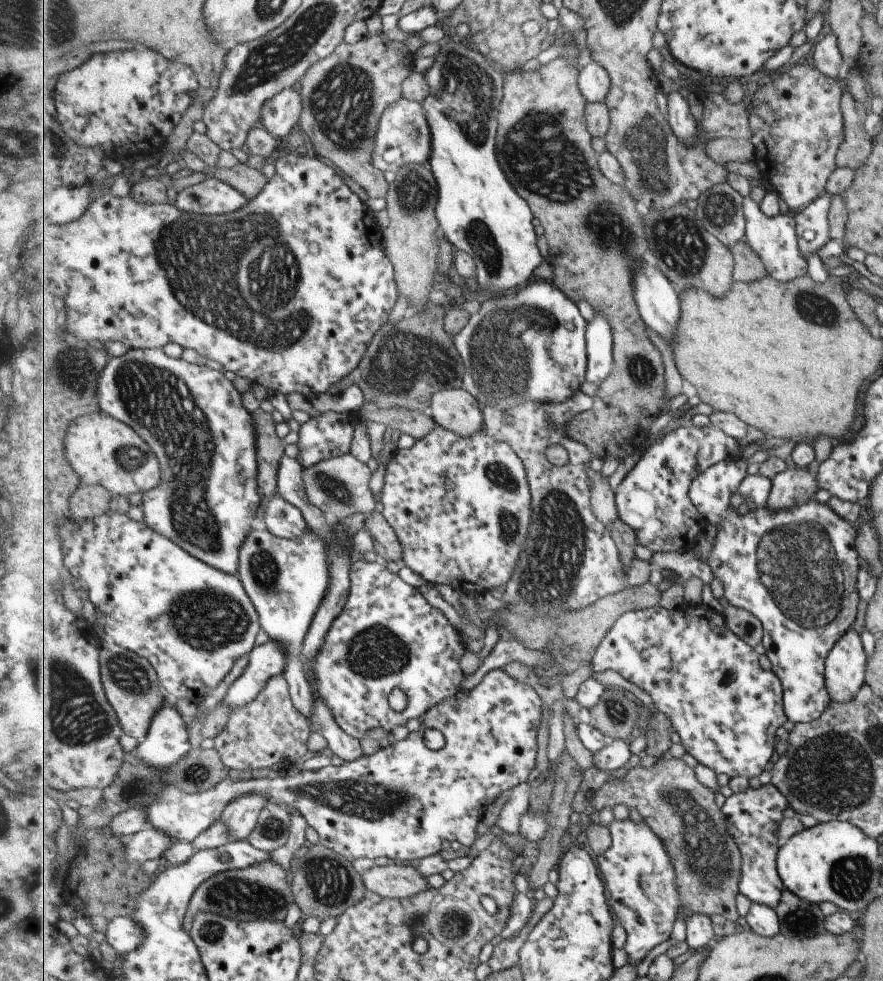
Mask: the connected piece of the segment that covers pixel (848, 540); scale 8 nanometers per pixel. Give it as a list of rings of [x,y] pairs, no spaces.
[[[743,459],[724,460],[709,468],[692,484],[692,501],[706,520],[717,528],[715,543],[706,561],[715,578],[722,582],[729,604],[747,609],[763,623],[762,644],[773,672],[784,685],[785,714],[795,725],[808,723],[819,719],[831,702],[823,678],[825,656],[855,618],[857,594],[860,594],[857,592],[860,570],[857,531],[854,525],[837,516],[829,504],[820,504],[815,498],[791,510],[771,512],[765,504],[747,514],[738,514],[737,508],[731,507],[730,497],[743,482],[747,465]]]

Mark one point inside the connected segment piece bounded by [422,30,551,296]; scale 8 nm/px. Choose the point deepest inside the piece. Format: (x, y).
(480, 212)

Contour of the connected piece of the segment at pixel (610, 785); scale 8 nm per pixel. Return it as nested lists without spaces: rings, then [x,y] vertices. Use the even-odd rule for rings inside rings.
[[[666,755],[649,768],[638,765],[613,782],[607,780],[592,793],[595,810],[613,809],[616,804],[637,808],[643,821],[664,841],[678,875],[681,912],[687,912],[686,919],[693,914],[721,915],[737,923],[742,917],[737,904],[744,863],[741,849],[729,834],[722,807],[715,802],[716,791],[701,784],[693,767]]]

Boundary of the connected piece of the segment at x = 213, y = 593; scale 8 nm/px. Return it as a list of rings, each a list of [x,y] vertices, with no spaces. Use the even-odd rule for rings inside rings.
[[[112,509],[105,512],[103,516],[97,516],[96,519],[87,520],[87,522],[73,520],[71,514],[69,514],[61,522],[58,522],[57,537],[58,542],[53,552],[64,559],[64,564],[70,570],[71,581],[76,581],[85,586],[92,604],[105,614],[106,622],[104,626],[108,638],[122,647],[132,650],[135,654],[147,658],[157,671],[159,680],[167,691],[167,695],[173,700],[190,698],[199,701],[202,696],[209,694],[211,690],[215,690],[227,678],[227,674],[231,672],[231,668],[235,666],[235,662],[239,658],[247,656],[256,647],[255,638],[259,636],[259,630],[262,629],[260,613],[257,612],[256,605],[253,604],[252,597],[249,596],[240,576],[235,576],[231,572],[223,572],[223,570],[215,568],[215,566],[199,560],[199,558],[177,544],[176,541],[151,528],[144,520],[142,522],[132,520],[129,516],[121,514],[121,512],[113,512]]]

